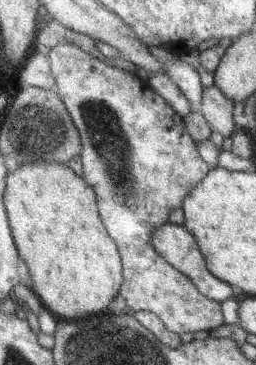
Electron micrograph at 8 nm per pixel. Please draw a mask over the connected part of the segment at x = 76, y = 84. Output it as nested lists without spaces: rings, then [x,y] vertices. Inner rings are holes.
[[[64,42],[64,44],[50,48],[50,52],[48,52],[47,56],[50,63],[50,72],[52,72],[55,79],[55,85],[57,88],[56,92],[67,107],[68,113],[70,114],[70,117],[74,125],[77,127],[81,137],[82,151],[80,153],[80,157],[82,159],[84,173],[83,178],[86,180],[88,185],[94,188],[94,192],[96,192],[96,201],[100,217],[108,235],[115,241],[115,244],[119,249],[119,254],[122,257],[123,284],[120,285],[118,295],[120,295],[120,297],[124,297],[124,301],[126,301],[128,309],[132,309],[134,312],[145,310],[154,313],[162,321],[162,324],[166,327],[166,329],[173,331],[173,333],[178,335],[183,333],[193,334],[196,331],[209,331],[221,327],[224,324],[224,321],[220,302],[210,300],[202,293],[199,293],[199,290],[195,287],[193,282],[188,277],[184,276],[184,273],[181,273],[178,269],[172,267],[172,265],[170,265],[164,257],[156,252],[156,248],[154,248],[154,246],[152,246],[152,242],[150,242],[152,231],[154,231],[154,229],[158,229],[160,225],[169,223],[168,219],[171,209],[181,208],[182,203],[184,203],[184,197],[186,197],[188,193],[190,193],[190,191],[192,191],[192,189],[194,189],[194,187],[196,187],[196,185],[198,185],[198,183],[206,177],[206,173],[210,170],[210,165],[208,165],[207,161],[204,161],[199,154],[195,139],[188,133],[183,118],[180,117],[174,109],[172,109],[171,105],[168,105],[168,102],[159,93],[150,89],[146,80],[142,77],[137,74],[126,72],[120,68],[112,67],[111,65],[106,64],[103,60],[86,53],[72,42]]]

